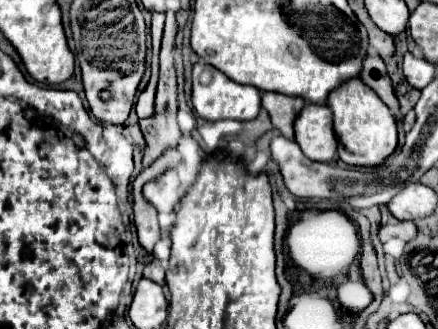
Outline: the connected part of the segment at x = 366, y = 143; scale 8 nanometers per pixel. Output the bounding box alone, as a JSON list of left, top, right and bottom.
[326,80,398,166]

